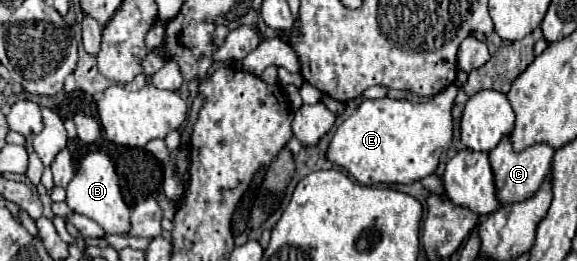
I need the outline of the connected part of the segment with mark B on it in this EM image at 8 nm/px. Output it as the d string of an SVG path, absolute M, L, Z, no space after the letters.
M90 152L84 156L84 160L80 162L80 168L78 168L76 176L72 178L72 182L68 184L66 192L68 192L68 198L66 198L68 206L76 214L88 216L94 222L98 222L104 228L106 236L112 236L112 234L126 236L130 232L130 210L122 200L114 166L104 152Z

